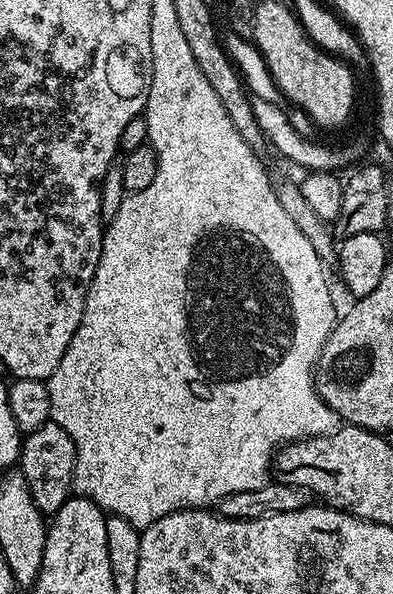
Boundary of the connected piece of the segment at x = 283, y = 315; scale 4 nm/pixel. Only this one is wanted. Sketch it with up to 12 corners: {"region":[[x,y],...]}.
{"region":[[176,16],[47,381],[139,530],[339,417],[326,265]]}

